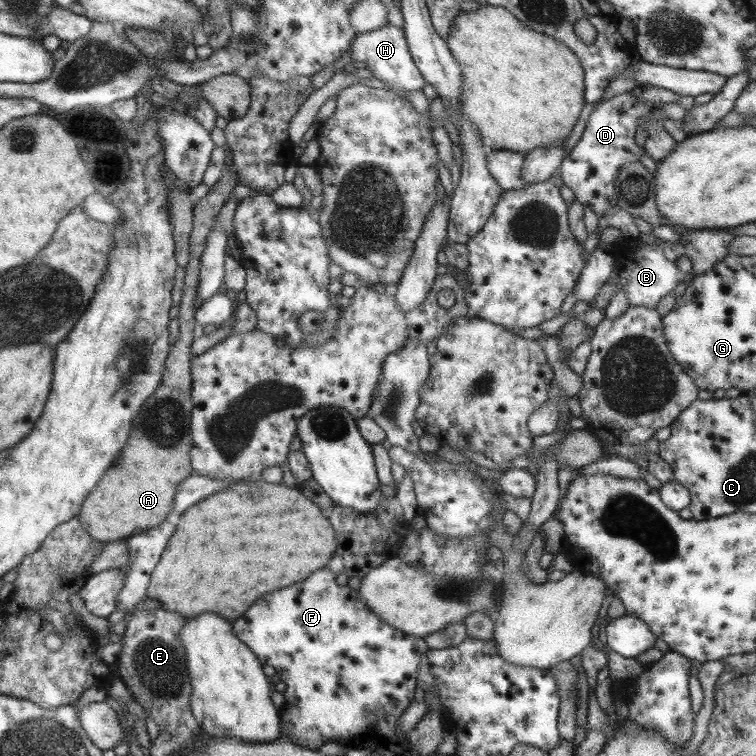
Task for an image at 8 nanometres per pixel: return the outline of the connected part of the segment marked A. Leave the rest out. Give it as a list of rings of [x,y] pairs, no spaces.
[[[231,165],[229,169],[224,169],[219,180],[208,190],[208,193],[195,200],[192,208],[192,229],[189,237],[189,261],[187,267],[185,267],[185,284],[182,288],[179,315],[177,316],[179,335],[177,335],[174,346],[171,347],[170,355],[167,356],[165,370],[162,372],[162,380],[158,389],[147,398],[134,416],[133,426],[135,428],[131,428],[131,440],[127,440],[127,448],[123,448],[123,456],[119,456],[119,462],[115,462],[117,470],[115,468],[107,470],[107,476],[105,476],[107,482],[99,480],[99,488],[95,488],[95,492],[91,494],[93,498],[87,496],[87,500],[83,502],[83,512],[79,512],[79,516],[77,516],[79,524],[83,524],[83,528],[87,528],[86,533],[95,540],[103,543],[105,541],[125,540],[127,537],[159,526],[167,518],[167,514],[171,514],[171,506],[174,504],[174,496],[178,492],[179,483],[193,474],[190,460],[190,447],[192,446],[190,412],[193,410],[190,394],[193,387],[193,381],[190,377],[190,360],[193,356],[190,353],[190,345],[193,341],[192,333],[195,326],[194,313],[197,311],[193,307],[193,303],[195,302],[195,296],[198,296],[199,260],[201,254],[205,251],[206,238],[212,226],[214,226],[215,216],[219,214],[221,206],[226,203],[228,196],[231,194],[232,186],[237,182],[236,174]]]

